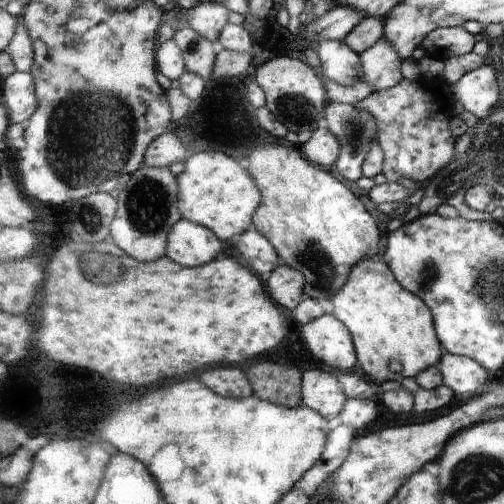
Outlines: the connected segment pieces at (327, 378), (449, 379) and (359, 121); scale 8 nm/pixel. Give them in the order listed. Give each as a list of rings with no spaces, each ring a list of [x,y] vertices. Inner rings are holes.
[[[320,369],[304,370],[303,392],[304,406],[318,412],[324,420],[338,419],[346,395],[332,374],[326,374]]]
[[[447,351],[440,358],[438,368],[443,384],[451,388],[454,395],[474,394],[488,380],[488,372],[475,359]]]
[[[332,101],[332,104],[327,108],[325,122],[340,145],[340,154],[334,164],[338,174],[344,180],[357,181],[363,176],[363,162],[367,160],[368,153],[372,150],[372,144],[377,143],[378,127],[376,126],[376,118],[370,112],[366,112],[360,102]]]

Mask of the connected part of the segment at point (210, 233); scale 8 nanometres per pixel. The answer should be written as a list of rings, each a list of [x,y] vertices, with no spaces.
[[[183,218],[172,230],[168,246],[168,256],[184,266],[200,268],[216,260],[224,244],[213,230]]]

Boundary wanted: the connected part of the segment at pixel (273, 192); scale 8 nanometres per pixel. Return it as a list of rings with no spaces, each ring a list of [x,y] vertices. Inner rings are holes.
[[[269,141],[268,144],[256,146],[254,152],[248,154],[248,162],[248,170],[252,170],[252,180],[263,195],[263,200],[252,218],[252,222],[256,220],[256,226],[252,224],[252,228],[260,230],[260,234],[268,234],[269,240],[272,238],[270,241],[284,266],[291,266],[304,275],[304,297],[313,298],[328,306],[330,298],[347,284],[352,266],[369,256],[372,244],[378,244],[380,234],[374,218],[342,182],[320,170],[318,165],[314,166],[312,161],[304,160],[296,150],[290,150],[288,143]]]

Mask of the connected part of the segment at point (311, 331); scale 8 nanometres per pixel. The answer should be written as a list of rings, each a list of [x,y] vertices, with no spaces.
[[[321,316],[303,325],[302,334],[311,354],[332,368],[350,370],[356,364],[351,331],[334,316]]]

